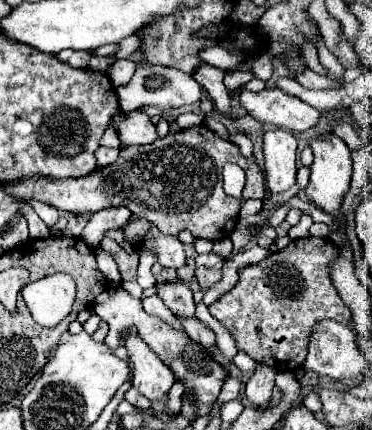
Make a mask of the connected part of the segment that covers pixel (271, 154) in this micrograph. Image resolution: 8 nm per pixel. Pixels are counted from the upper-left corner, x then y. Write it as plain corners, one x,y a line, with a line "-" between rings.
282,128
264,134
266,184
272,194
282,194
296,184
296,148
294,134

